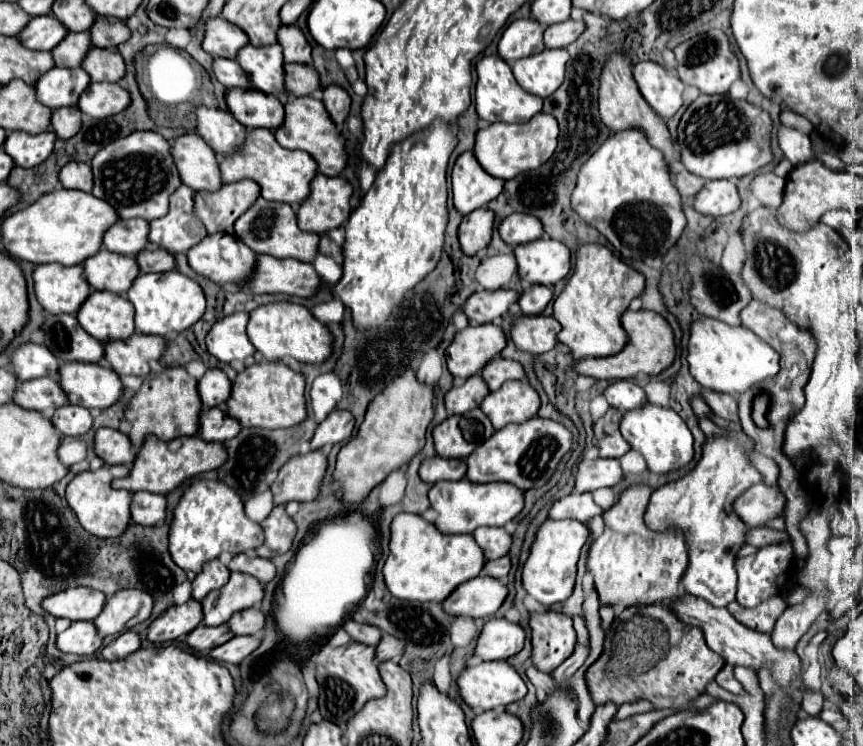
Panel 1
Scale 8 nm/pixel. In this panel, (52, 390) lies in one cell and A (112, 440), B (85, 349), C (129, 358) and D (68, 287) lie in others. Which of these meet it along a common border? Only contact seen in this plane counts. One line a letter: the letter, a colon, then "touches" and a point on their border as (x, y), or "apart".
A: apart
B: apart
C: apart
D: apart

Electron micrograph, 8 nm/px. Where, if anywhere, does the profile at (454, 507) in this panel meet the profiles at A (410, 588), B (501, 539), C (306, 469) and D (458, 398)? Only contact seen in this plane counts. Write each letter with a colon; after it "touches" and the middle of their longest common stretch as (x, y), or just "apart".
A: touches (448, 533)
B: touches (488, 525)
C: apart
D: apart

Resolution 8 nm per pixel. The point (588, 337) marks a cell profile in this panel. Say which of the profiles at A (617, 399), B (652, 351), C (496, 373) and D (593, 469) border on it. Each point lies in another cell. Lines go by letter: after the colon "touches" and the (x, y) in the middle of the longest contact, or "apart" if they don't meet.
A: apart
B: touches (617, 352)
C: apart
D: apart

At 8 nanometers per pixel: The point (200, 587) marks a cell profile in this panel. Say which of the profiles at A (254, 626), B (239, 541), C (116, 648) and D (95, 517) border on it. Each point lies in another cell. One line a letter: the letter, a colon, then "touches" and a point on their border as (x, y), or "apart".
A: apart
B: touches (207, 562)
C: apart
D: apart

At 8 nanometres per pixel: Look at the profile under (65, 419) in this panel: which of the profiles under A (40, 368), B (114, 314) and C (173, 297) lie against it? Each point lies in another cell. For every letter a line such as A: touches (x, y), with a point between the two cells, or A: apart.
A: apart
B: apart
C: apart

